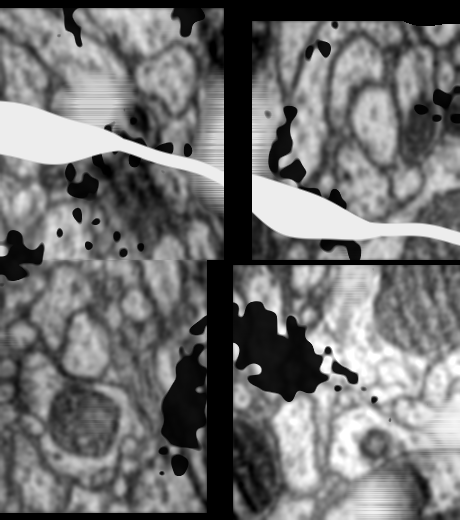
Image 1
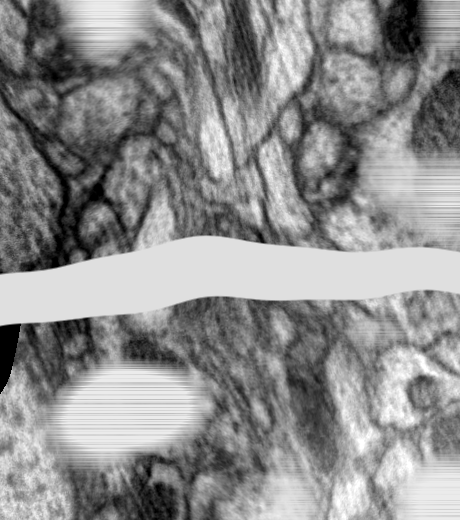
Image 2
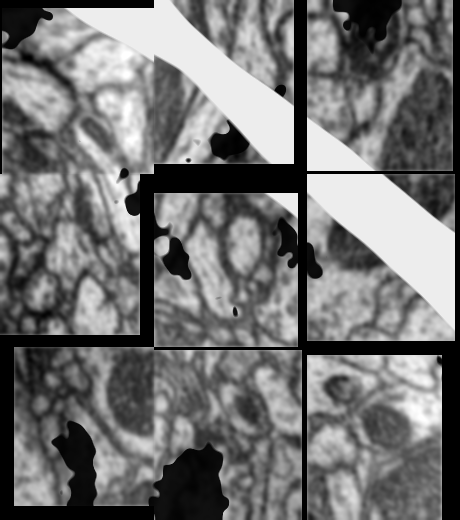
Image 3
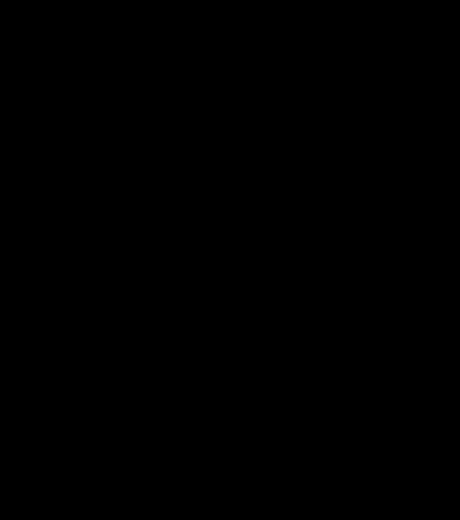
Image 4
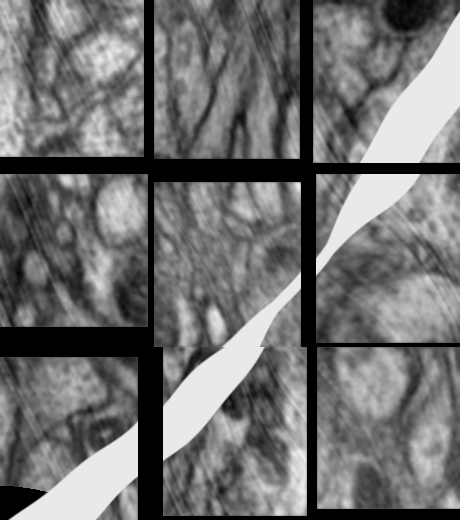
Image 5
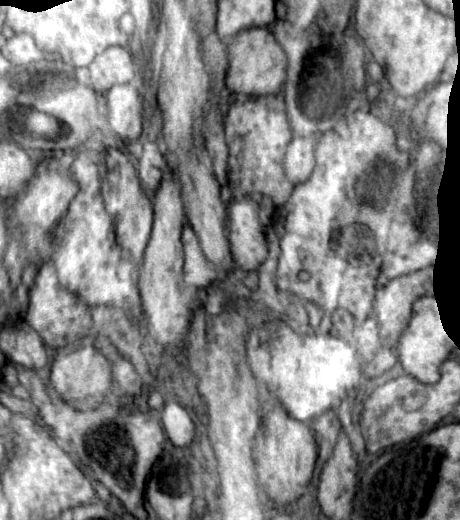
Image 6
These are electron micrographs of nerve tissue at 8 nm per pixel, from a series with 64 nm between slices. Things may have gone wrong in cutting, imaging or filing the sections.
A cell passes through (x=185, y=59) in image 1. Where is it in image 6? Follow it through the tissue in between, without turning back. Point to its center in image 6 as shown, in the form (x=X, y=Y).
(x=113, y=66)

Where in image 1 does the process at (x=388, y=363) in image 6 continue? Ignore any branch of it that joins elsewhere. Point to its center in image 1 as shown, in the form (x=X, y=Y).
(x=413, y=413)

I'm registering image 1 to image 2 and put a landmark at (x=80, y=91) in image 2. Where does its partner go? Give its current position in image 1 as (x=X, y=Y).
(x=65, y=205)

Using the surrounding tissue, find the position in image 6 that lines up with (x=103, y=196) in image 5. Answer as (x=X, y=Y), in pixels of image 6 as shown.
(x=59, y=362)

